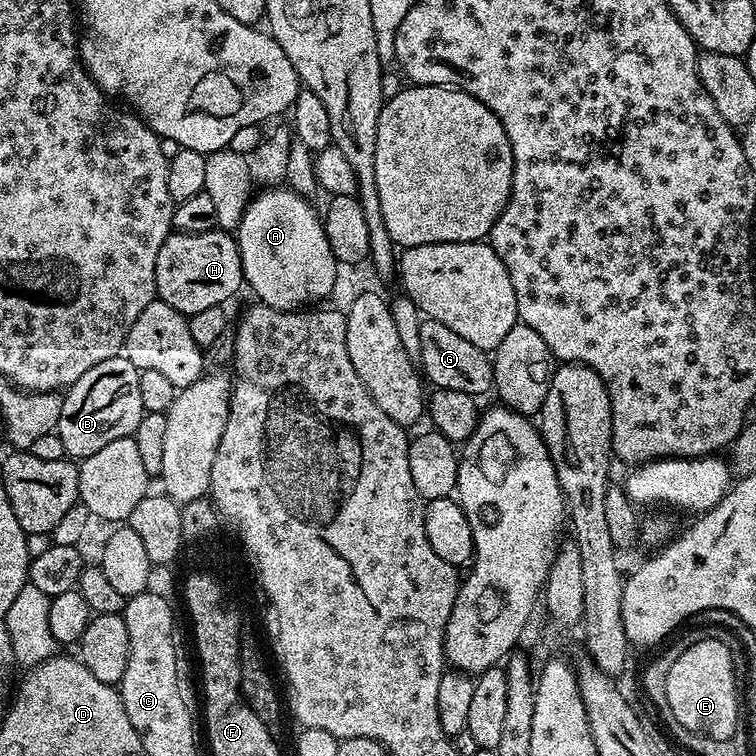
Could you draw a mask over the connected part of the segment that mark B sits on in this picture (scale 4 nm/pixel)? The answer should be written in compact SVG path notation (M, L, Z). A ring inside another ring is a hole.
M121 354L106 358L106 362L98 362L98 366L86 370L86 374L63 393L62 418L58 418L55 431L62 438L62 446L69 457L98 454L98 450L109 442L118 442L118 438L136 433L138 422L142 422L145 413L142 393L138 391L140 373L127 355Z

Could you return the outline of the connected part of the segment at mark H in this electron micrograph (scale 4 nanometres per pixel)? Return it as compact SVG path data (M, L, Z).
M213 230L202 234L173 231L162 242L156 263L156 295L174 310L190 317L209 306L224 306L244 284L240 248L235 235Z

